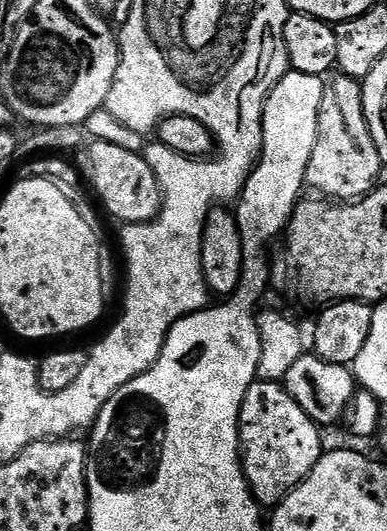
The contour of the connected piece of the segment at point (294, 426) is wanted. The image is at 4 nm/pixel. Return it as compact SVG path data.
M259 380L252 384L245 394L243 405L239 411L239 454L243 458L243 473L255 501L264 509L273 510L291 491L311 473L313 466L323 457L325 445L320 425L293 402L282 383L270 380Z

